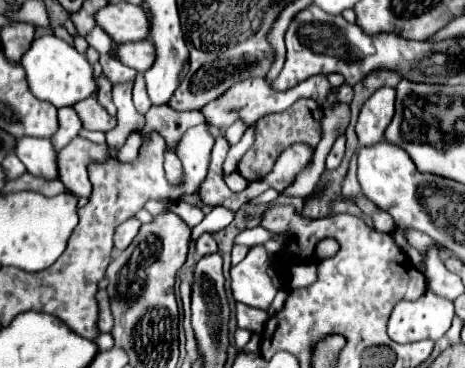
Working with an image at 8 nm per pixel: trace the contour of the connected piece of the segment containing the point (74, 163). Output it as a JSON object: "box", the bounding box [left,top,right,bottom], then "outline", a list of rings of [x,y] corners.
{"box":[59,136,109,198],"outline":[[[81,136],[73,138],[63,150],[59,150],[59,180],[65,184],[67,192],[89,198],[91,196],[91,180],[87,176],[87,164],[109,160],[107,144],[93,144]]]}

